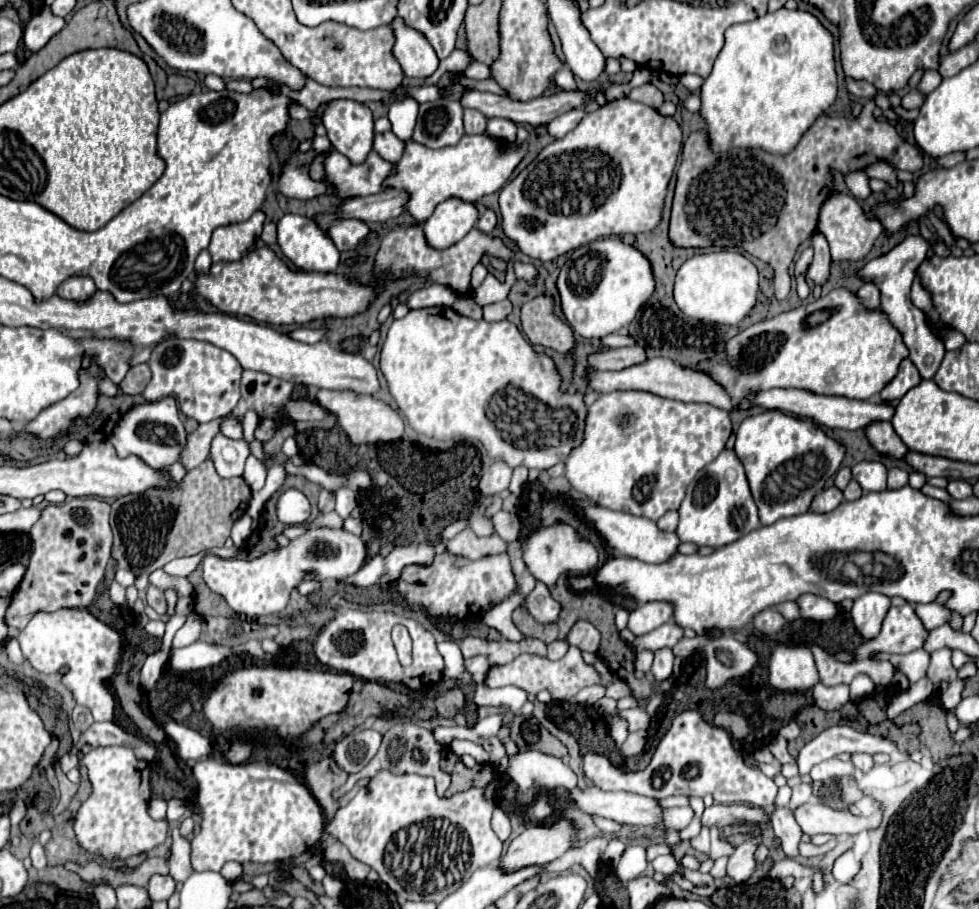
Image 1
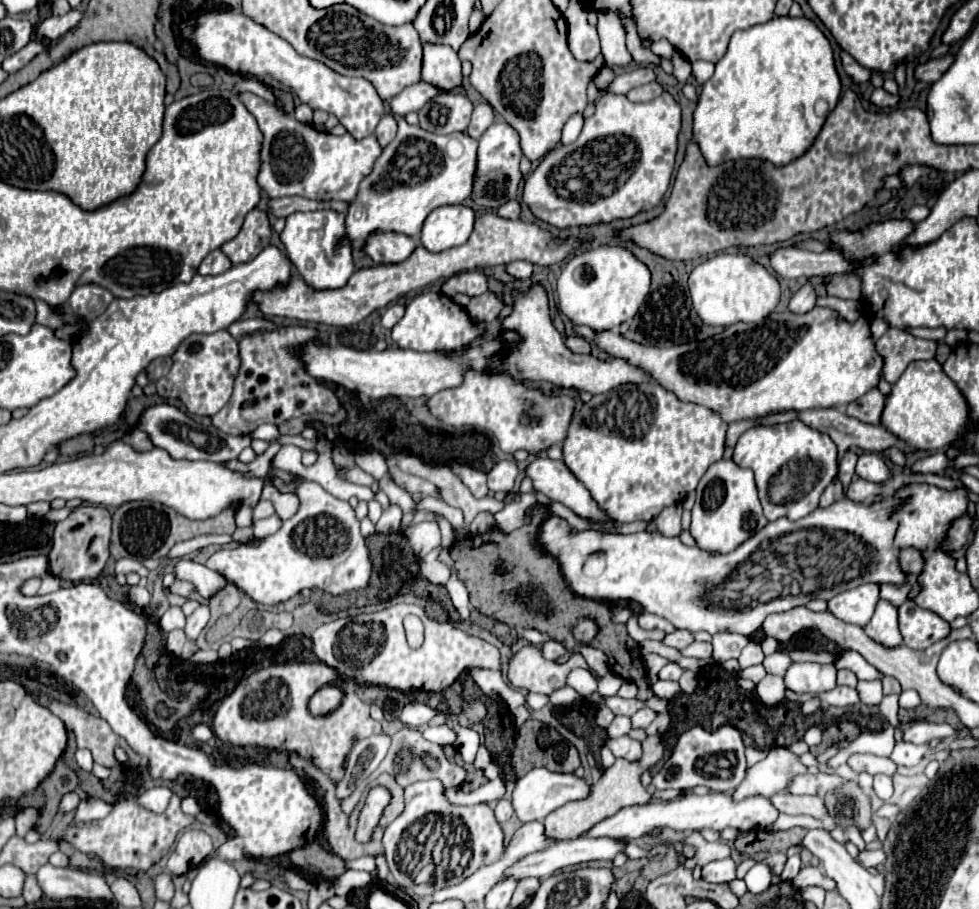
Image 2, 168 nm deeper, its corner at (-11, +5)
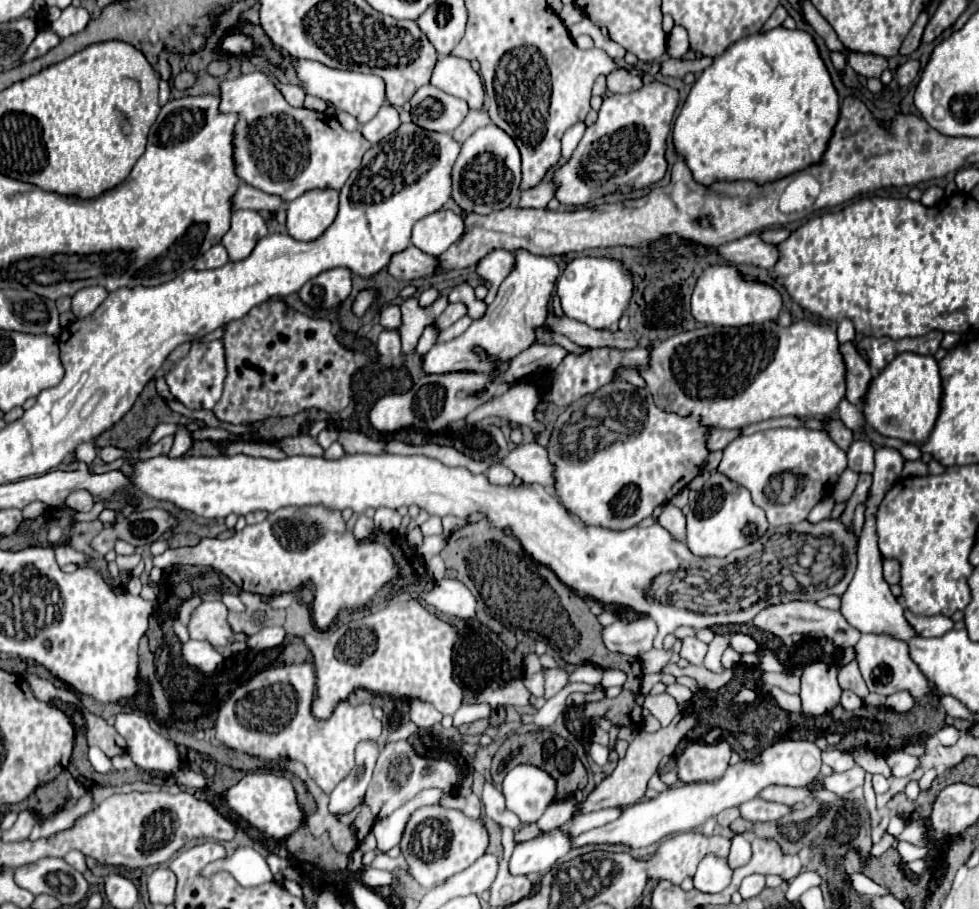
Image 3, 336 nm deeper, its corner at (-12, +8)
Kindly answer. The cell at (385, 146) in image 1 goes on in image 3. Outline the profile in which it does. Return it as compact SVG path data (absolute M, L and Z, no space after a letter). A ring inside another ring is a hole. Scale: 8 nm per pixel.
M383 104L379 114L361 128L361 134L371 144L379 144L379 140L383 140L391 132L395 132L399 128L399 124L401 124L399 122L399 112L391 104Z

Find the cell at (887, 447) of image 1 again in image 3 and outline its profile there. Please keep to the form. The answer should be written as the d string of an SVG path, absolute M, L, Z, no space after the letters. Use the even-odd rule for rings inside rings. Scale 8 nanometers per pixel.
M841 344L841 352L845 356L847 366L847 400L855 406L863 406L863 396L867 396L867 388L873 380L873 374L867 362L855 352L853 344Z

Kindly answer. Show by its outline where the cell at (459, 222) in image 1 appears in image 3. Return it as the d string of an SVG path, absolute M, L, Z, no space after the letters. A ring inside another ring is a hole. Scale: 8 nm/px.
M439 210L413 226L411 244L423 250L425 254L439 256L443 254L453 242L457 242L463 234L463 216L455 214L453 210Z

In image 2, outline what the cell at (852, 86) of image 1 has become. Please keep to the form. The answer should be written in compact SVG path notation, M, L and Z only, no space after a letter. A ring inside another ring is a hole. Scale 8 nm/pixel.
M846 51L840 53L840 61L842 61L844 71L846 71L856 83L866 83L866 81L870 81L870 71L868 71L866 67L858 65Z

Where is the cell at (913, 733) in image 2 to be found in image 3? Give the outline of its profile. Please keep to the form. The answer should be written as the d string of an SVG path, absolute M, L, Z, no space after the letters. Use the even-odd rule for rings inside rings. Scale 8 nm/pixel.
M943 726L943 728L937 732L937 736L941 738L943 746L951 746L951 744L957 742L957 738L959 738L959 730L953 728L953 726Z

